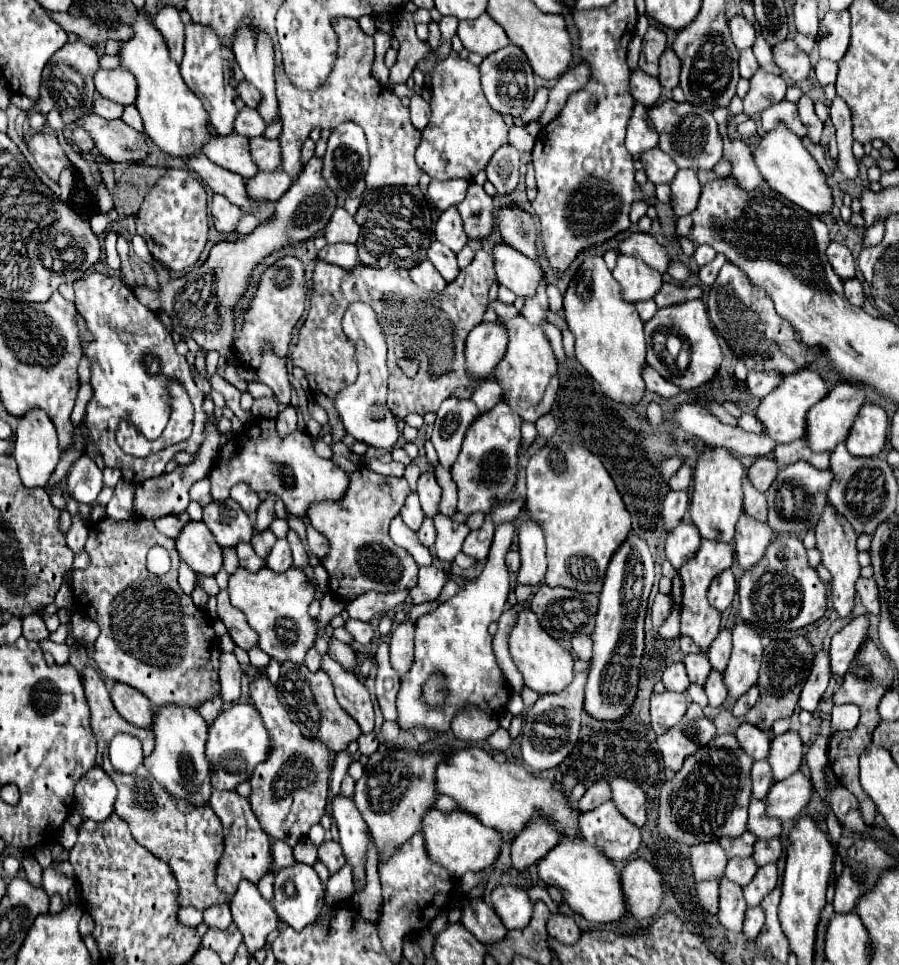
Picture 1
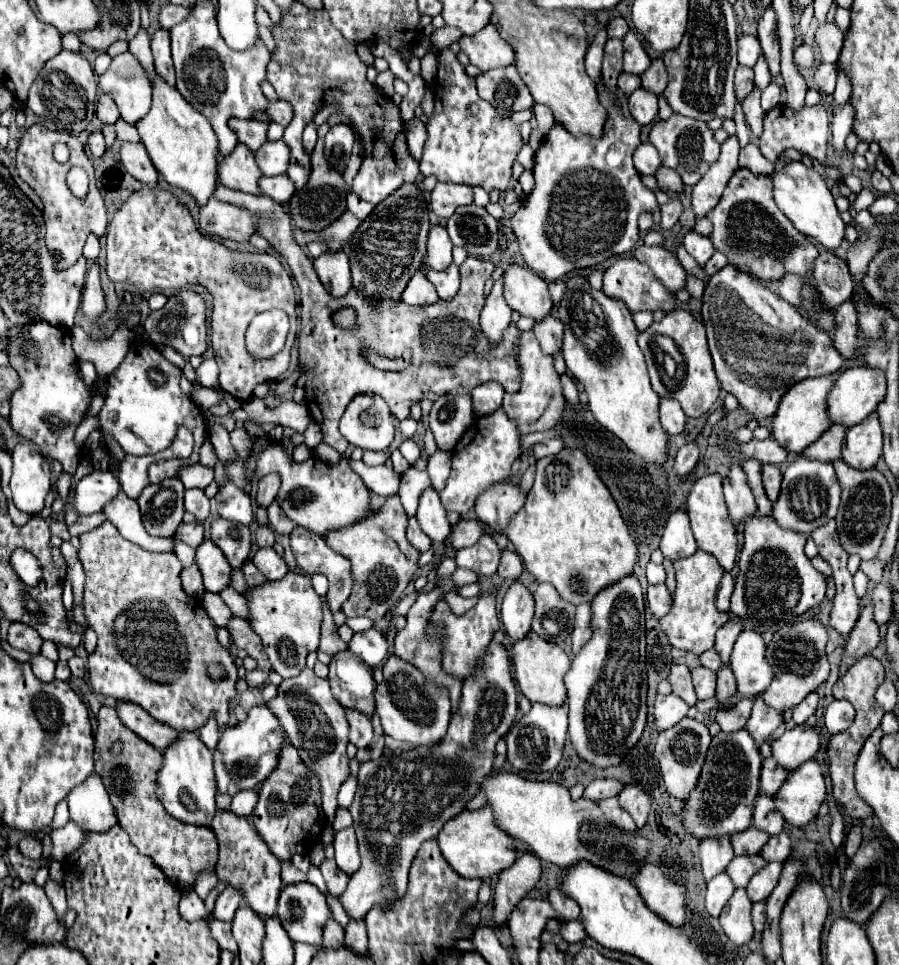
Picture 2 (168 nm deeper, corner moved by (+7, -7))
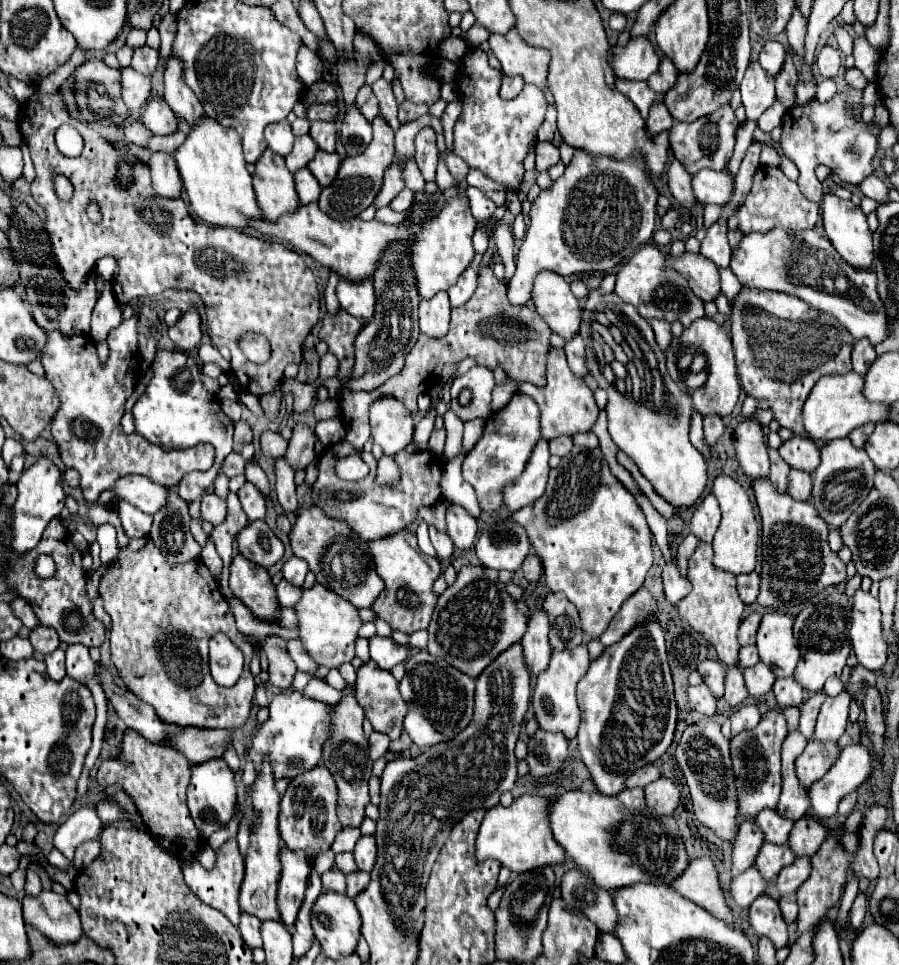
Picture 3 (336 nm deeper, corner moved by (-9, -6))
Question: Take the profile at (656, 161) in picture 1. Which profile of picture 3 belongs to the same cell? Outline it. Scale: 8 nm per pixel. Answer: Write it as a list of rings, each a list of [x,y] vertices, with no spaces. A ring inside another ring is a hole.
[[[704,169],[698,171],[692,177],[692,187],[694,187],[694,195],[698,201],[702,203],[716,203],[716,205],[726,205],[732,197],[732,177],[726,173],[726,169],[722,171],[712,171],[712,169]]]

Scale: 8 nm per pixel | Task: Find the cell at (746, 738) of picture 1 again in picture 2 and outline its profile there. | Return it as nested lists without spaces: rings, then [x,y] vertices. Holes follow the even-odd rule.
[[[760,698],[754,700],[754,708],[752,708],[752,714],[746,722],[746,730],[750,732],[752,738],[756,738],[756,744],[764,744],[766,738],[784,722],[782,714],[768,708]]]

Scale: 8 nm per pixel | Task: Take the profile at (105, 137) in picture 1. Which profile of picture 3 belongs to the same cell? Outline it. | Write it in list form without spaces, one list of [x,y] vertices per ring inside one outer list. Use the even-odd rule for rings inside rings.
[[[154,153],[150,159],[152,169],[152,185],[158,195],[166,197],[180,197],[182,183],[180,183],[180,171],[176,171],[176,161],[170,153]]]

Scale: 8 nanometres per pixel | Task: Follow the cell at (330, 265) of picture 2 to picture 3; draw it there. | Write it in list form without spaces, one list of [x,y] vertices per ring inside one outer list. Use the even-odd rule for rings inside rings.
[[[340,279],[336,285],[336,295],[340,301],[340,309],[348,311],[350,315],[356,315],[358,319],[364,319],[364,323],[372,321],[372,315],[376,311],[376,295],[372,281],[352,283]]]

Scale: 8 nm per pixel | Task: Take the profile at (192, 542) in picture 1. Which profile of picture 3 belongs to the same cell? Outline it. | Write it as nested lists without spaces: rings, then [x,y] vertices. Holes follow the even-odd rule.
[[[236,555],[230,565],[230,589],[254,617],[268,623],[278,623],[280,603],[276,597],[276,587],[264,567],[256,567],[256,563]]]

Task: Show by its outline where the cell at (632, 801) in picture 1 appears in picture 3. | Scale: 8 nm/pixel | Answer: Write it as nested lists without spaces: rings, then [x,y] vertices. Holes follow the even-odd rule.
[[[668,777],[652,781],[648,787],[644,787],[644,791],[646,805],[654,809],[658,815],[672,815],[680,803],[680,787]]]

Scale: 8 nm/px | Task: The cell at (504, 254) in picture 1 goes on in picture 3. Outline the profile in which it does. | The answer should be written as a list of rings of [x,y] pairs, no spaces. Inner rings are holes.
[[[542,271],[536,277],[532,299],[536,311],[554,333],[564,337],[566,341],[578,333],[582,303],[572,295],[570,285],[564,277],[552,271]]]

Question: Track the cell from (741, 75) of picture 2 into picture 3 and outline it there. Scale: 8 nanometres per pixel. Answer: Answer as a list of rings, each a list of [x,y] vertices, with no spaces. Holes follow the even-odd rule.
[[[750,63],[744,79],[740,83],[742,103],[746,109],[746,117],[758,121],[758,117],[774,103],[774,77],[768,75],[760,63]]]

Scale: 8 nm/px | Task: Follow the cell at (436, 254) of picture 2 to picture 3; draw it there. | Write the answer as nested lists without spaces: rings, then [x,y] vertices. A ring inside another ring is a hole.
[[[466,195],[452,197],[450,201],[446,201],[444,211],[440,211],[440,215],[434,215],[430,221],[420,223],[386,225],[378,219],[362,221],[360,217],[354,217],[350,221],[336,221],[330,219],[326,213],[322,213],[318,203],[308,203],[302,205],[300,211],[296,211],[296,215],[294,213],[284,215],[280,223],[260,219],[258,223],[254,221],[252,227],[266,237],[288,241],[292,247],[308,253],[312,259],[316,259],[318,263],[334,271],[338,277],[348,281],[372,279],[380,263],[380,255],[392,243],[396,245],[410,243],[408,247],[410,267],[416,275],[416,289],[420,299],[428,299],[438,291],[448,291],[474,259],[472,233],[476,229],[476,219],[470,213]]]

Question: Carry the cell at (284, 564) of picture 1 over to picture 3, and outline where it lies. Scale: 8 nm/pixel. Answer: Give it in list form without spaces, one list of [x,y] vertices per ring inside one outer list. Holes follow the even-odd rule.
[[[290,557],[286,563],[284,563],[284,579],[296,587],[302,587],[304,583],[304,577],[308,573],[308,563],[304,563],[304,559],[298,559],[298,557]]]

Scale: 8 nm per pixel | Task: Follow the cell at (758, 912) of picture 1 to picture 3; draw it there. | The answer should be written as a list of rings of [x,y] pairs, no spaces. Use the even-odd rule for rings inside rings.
[[[780,899],[780,909],[782,909],[782,915],[786,919],[786,923],[794,923],[796,921],[796,915],[798,915],[798,903],[796,899]]]

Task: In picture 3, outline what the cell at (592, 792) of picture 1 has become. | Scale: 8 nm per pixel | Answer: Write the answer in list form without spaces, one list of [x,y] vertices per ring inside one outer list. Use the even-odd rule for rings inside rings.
[[[644,765],[626,779],[626,787],[646,787],[658,777],[660,777],[660,769],[656,765]]]

